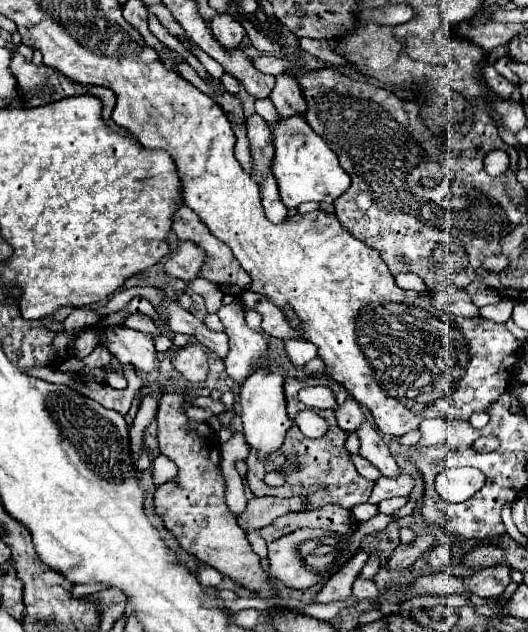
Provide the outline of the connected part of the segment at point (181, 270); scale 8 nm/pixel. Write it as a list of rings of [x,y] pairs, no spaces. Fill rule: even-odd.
[[[179,241],[177,251],[165,263],[165,273],[169,277],[191,281],[197,277],[197,271],[201,269],[203,259],[205,259],[205,255],[195,243]]]

